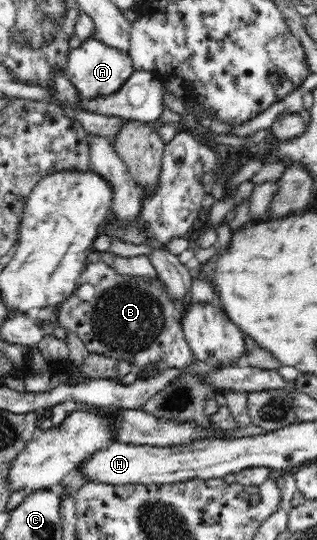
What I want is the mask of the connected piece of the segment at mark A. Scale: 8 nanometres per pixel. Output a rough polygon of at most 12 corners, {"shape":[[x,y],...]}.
{"shape":[[93,33],[70,49],[63,72],[88,98],[117,91],[128,52]]}

